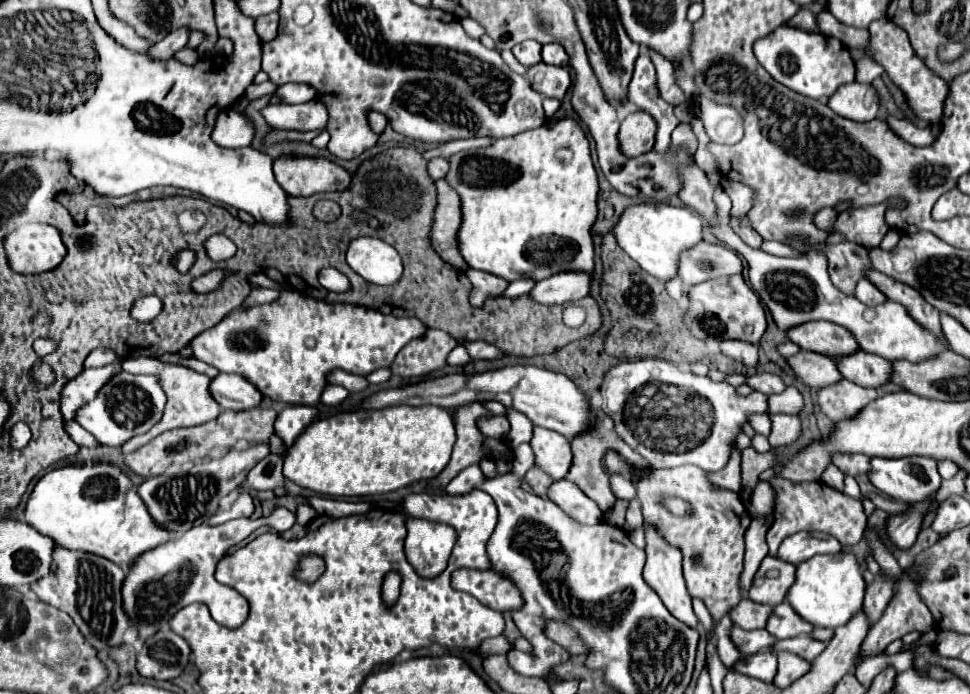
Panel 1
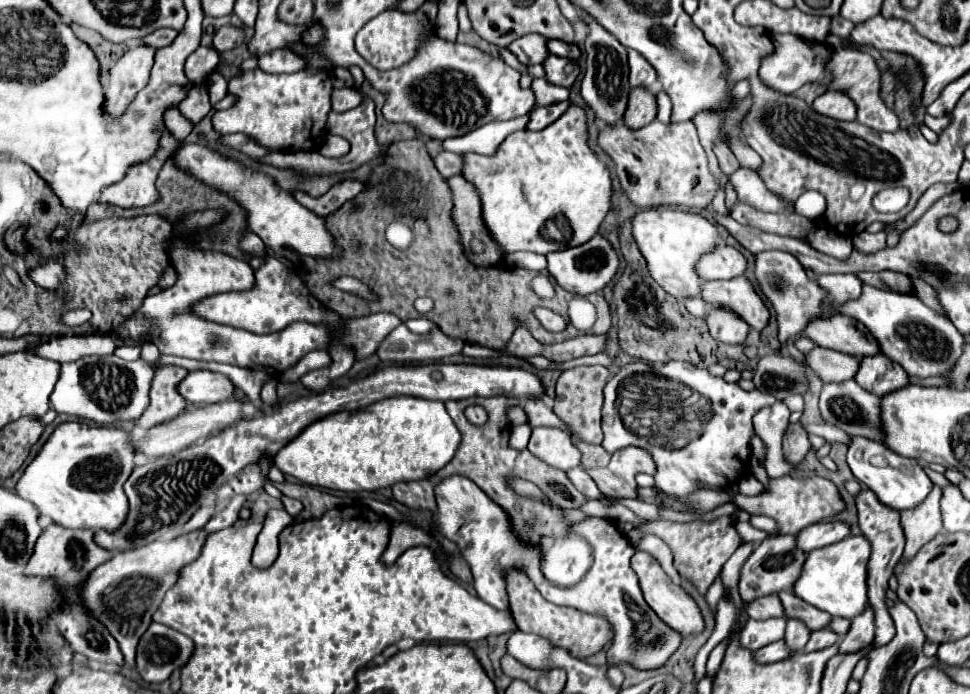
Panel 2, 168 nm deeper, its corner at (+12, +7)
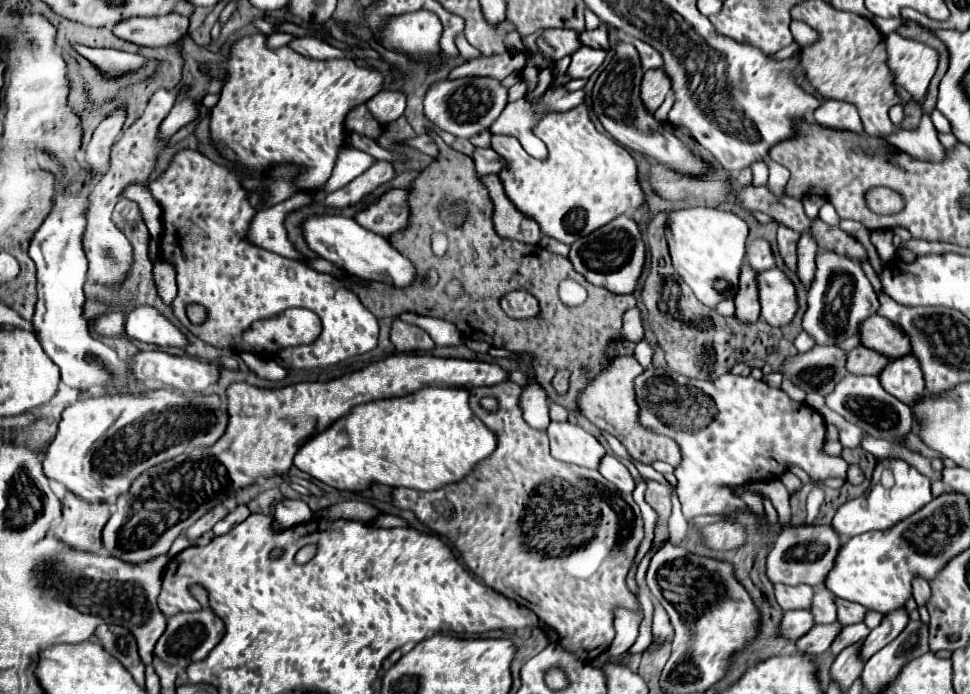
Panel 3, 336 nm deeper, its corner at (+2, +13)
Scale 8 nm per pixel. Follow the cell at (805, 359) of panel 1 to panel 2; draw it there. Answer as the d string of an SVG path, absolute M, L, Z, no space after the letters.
M815 348L805 356L807 366L821 376L823 382L843 382L851 380L855 372L859 370L859 358L827 350L827 348Z

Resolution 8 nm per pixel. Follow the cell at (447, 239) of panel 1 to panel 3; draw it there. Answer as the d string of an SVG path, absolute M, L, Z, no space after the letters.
M487 174L487 176L481 176L481 182L487 188L489 198L493 202L495 232L501 238L509 238L515 242L537 244L541 238L541 230L539 230L537 222L533 222L531 218L525 218L519 210L513 210L513 204L509 202L509 198L505 198L499 176Z

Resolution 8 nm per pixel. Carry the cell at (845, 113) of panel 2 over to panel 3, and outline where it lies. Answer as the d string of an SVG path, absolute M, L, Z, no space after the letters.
M823 100L821 106L815 110L815 120L823 126L837 130L853 130L853 132L863 130L857 108L841 100Z

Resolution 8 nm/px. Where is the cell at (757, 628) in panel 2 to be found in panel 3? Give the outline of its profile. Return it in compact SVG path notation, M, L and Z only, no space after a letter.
M789 610L781 618L779 632L781 632L781 638L795 642L805 632L809 632L811 626L813 626L813 618L811 618L809 610Z

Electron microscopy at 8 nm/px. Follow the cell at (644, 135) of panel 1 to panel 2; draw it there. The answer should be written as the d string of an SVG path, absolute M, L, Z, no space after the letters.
M633 88L629 94L625 118L623 118L625 126L643 128L655 120L655 114L657 114L655 94L651 94L647 88Z

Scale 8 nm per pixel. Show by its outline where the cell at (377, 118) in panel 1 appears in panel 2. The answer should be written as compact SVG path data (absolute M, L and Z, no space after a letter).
M349 88L333 90L333 98L331 98L331 102L333 102L333 110L339 112L339 114L357 108L357 106L361 104L361 100L363 100L361 92L357 92L357 90L349 90Z

